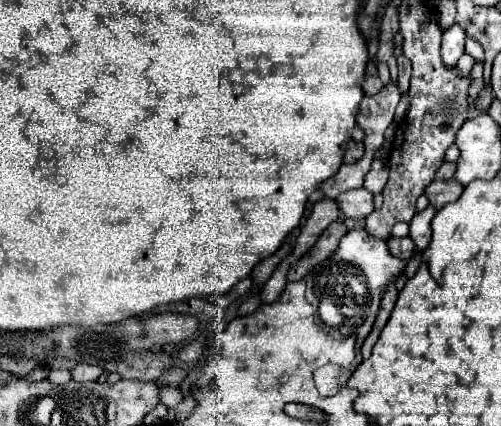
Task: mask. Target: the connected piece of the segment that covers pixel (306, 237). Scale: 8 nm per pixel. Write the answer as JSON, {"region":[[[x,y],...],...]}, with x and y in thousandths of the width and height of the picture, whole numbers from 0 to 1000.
{"region":[[[645,465],[637,474],[625,479],[621,507],[613,512],[609,531],[601,535],[601,549],[593,559],[589,587],[585,587],[585,606],[601,606],[641,554],[641,545],[677,512],[677,479],[661,465]]]}

